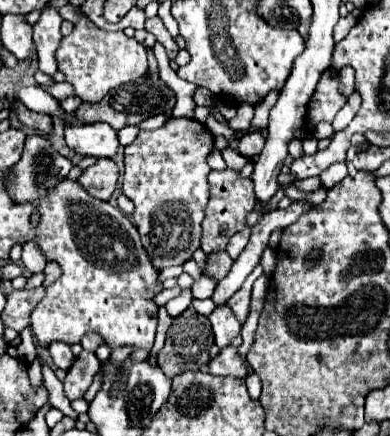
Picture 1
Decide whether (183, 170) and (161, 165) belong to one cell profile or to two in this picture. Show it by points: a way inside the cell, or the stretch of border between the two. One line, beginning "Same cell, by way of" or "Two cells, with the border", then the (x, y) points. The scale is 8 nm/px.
Same cell, by way of (172, 166)

